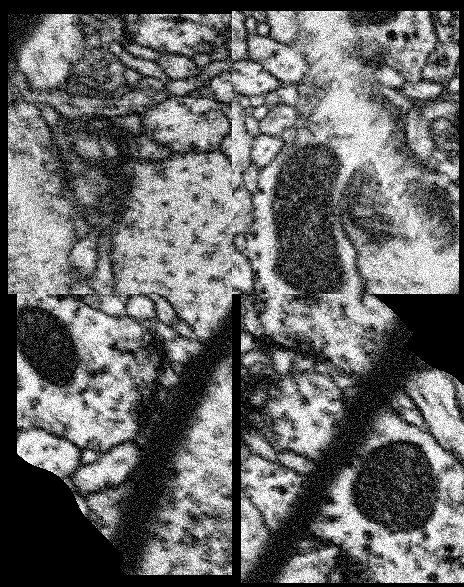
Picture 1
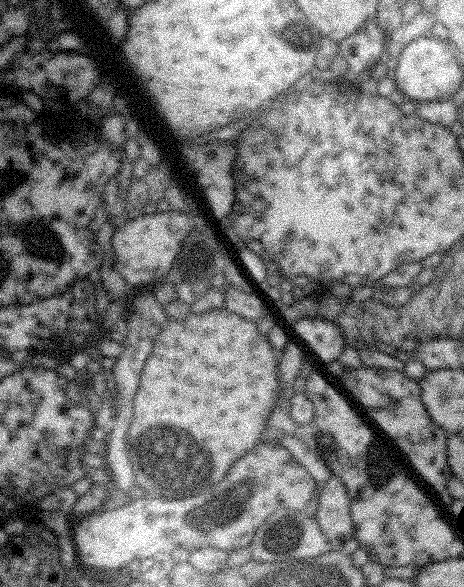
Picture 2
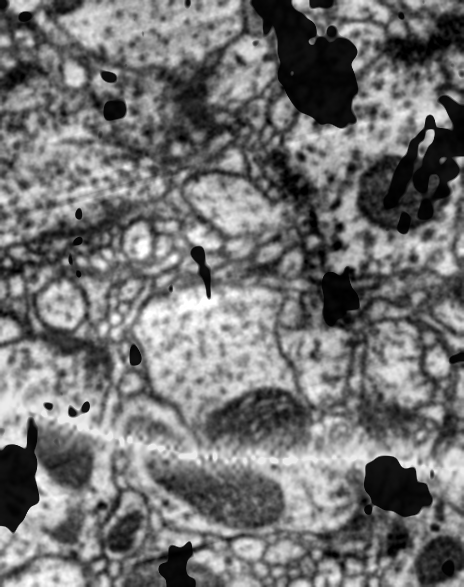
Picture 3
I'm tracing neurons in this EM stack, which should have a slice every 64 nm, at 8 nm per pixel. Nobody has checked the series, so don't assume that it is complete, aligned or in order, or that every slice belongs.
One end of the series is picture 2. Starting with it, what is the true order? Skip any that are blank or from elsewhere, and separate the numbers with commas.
2, 1, 3

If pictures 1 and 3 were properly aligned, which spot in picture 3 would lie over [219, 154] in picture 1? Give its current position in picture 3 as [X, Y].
[237, 31]

